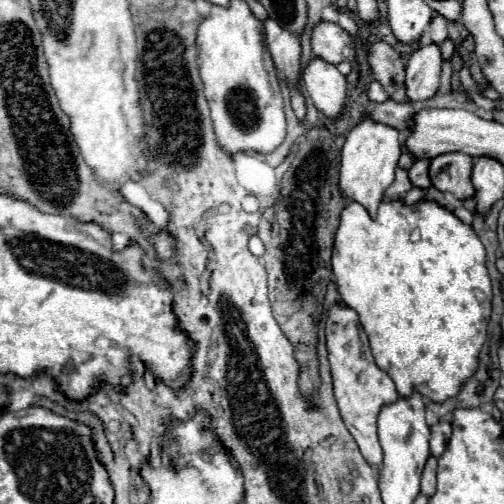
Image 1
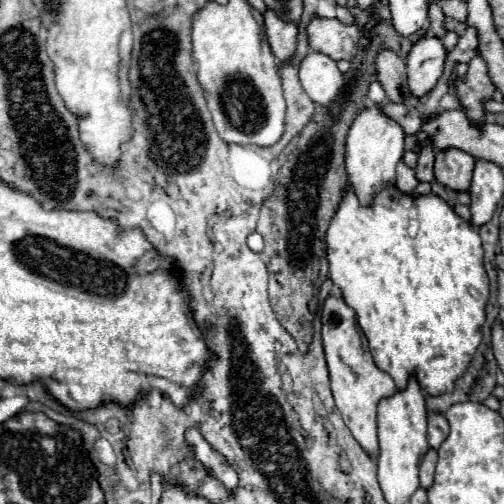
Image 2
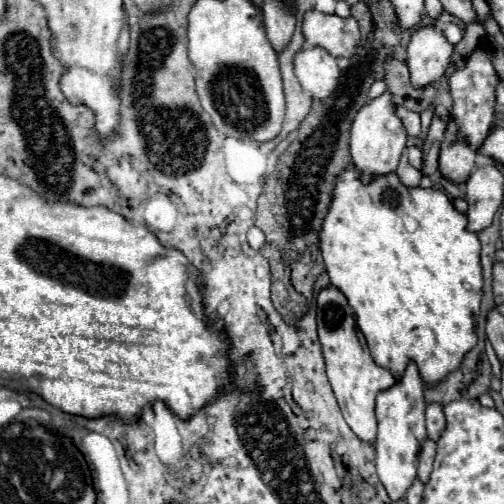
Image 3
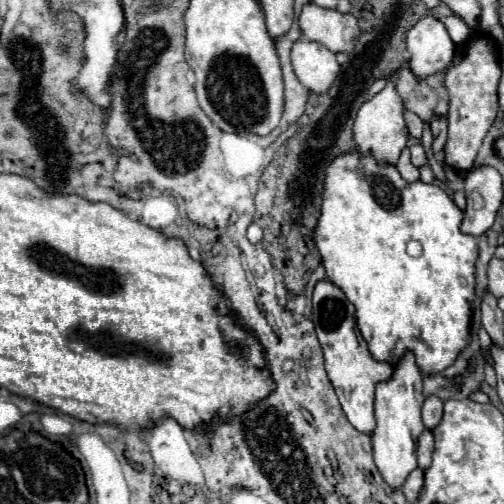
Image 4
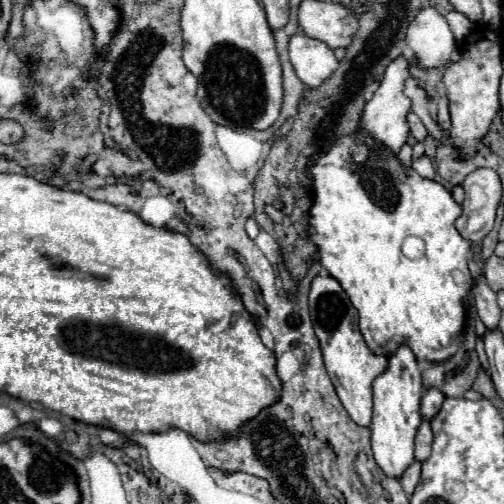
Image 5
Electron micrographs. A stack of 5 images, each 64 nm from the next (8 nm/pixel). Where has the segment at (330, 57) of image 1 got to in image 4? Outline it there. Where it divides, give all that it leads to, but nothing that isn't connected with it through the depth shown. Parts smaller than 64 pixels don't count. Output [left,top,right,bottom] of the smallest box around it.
[300,4,360,52]

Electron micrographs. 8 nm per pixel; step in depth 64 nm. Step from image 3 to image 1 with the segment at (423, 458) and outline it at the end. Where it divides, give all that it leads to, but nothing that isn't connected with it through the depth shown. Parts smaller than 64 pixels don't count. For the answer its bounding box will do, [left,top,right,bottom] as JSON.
[422,456,436,496]

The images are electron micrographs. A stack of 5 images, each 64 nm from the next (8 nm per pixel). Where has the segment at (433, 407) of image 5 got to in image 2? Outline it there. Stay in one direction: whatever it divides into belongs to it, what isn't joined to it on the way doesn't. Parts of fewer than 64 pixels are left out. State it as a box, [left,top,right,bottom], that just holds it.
[428,412,448,450]

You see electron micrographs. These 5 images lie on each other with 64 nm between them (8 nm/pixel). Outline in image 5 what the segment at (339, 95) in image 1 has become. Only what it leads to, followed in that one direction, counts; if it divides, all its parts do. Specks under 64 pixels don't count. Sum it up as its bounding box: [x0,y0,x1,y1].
[290,34,338,88]

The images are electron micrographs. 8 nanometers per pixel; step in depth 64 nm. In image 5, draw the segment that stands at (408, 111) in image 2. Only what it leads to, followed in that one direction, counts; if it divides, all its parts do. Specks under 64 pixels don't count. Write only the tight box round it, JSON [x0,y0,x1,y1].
[408,112,426,142]

